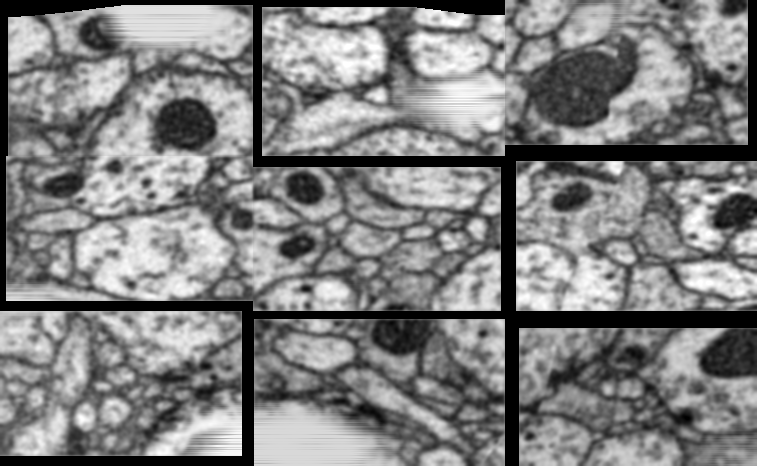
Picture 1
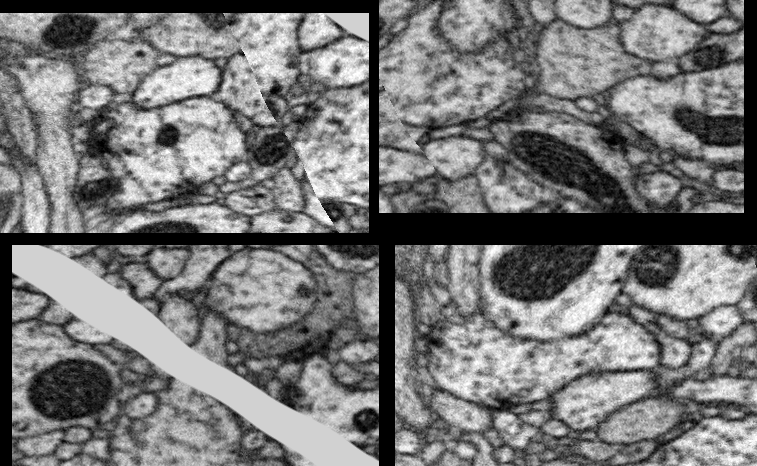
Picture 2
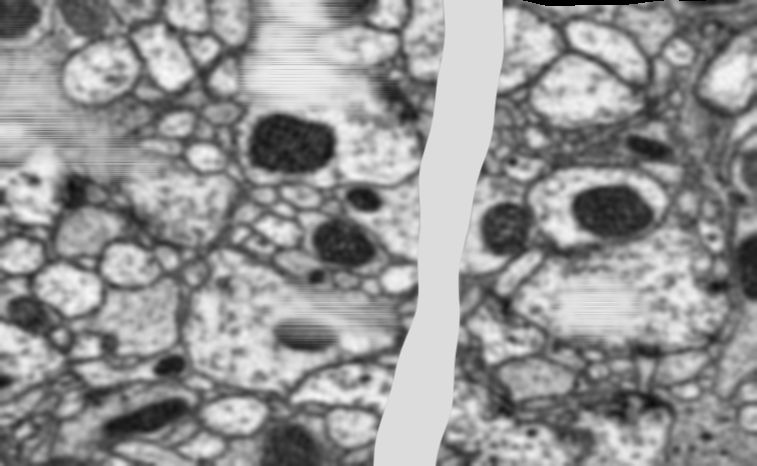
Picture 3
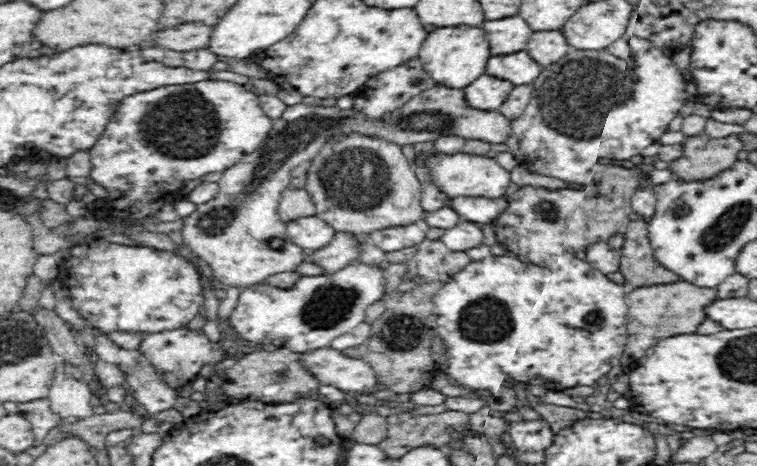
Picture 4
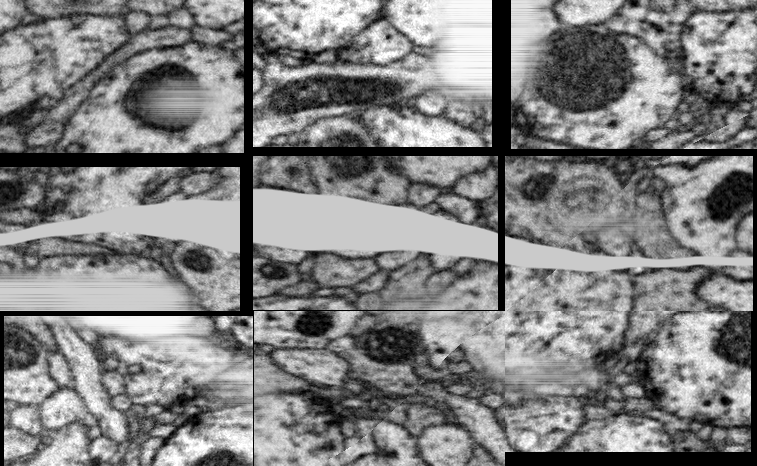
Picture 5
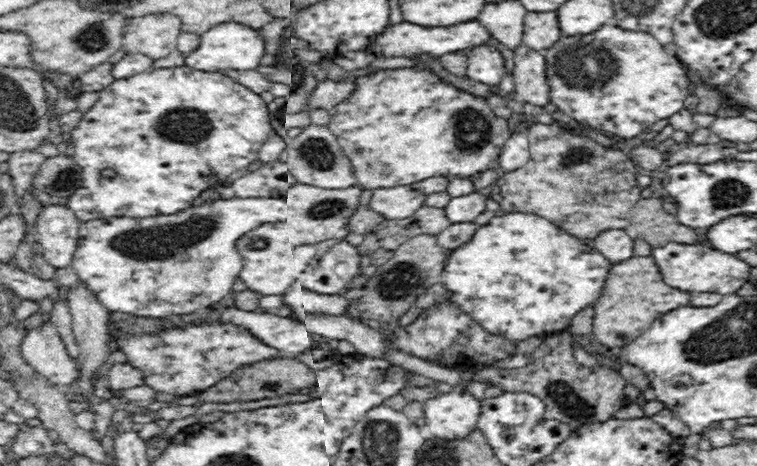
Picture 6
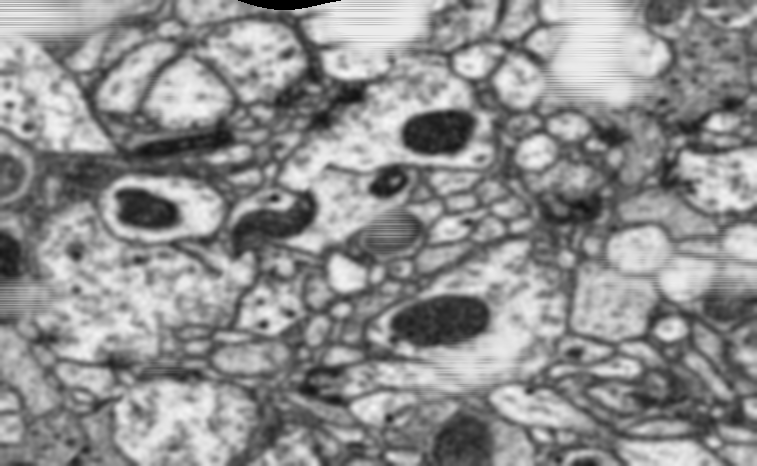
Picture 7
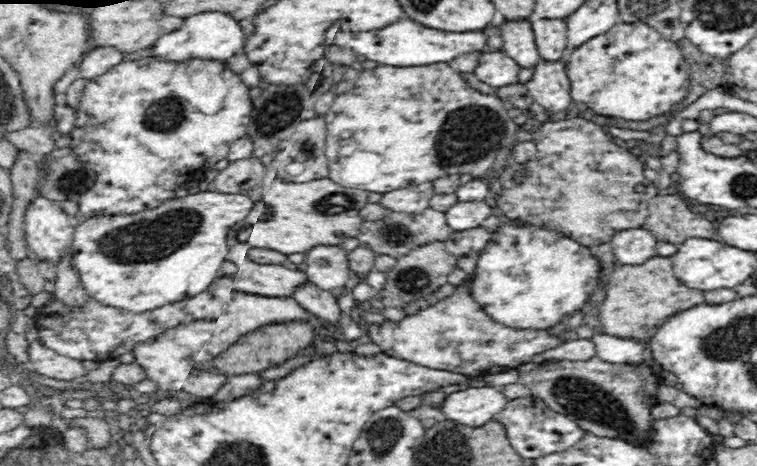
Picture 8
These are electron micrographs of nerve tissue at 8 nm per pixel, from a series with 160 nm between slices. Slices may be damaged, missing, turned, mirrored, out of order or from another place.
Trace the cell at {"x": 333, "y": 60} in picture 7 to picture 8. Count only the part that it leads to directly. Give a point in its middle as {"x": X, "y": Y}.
{"x": 405, "y": 44}

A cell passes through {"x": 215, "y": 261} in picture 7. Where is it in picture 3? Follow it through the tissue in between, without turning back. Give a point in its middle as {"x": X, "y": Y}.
{"x": 505, "y": 281}

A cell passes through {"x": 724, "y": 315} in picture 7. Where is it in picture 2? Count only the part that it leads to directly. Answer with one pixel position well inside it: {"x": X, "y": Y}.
{"x": 716, "y": 50}

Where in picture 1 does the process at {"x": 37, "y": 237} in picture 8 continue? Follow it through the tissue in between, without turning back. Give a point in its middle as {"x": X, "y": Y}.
{"x": 60, "y": 268}

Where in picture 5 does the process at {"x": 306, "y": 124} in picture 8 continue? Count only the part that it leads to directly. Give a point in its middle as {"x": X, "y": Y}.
{"x": 289, "y": 171}

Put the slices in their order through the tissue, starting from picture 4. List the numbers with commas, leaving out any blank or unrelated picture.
4, 5, 1, 6, 8, 2, 3, 7

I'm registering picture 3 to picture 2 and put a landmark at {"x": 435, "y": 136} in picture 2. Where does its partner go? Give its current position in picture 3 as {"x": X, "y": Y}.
{"x": 269, "y": 397}

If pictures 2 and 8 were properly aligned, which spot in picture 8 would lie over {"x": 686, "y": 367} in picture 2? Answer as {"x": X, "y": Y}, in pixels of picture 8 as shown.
{"x": 304, "y": 291}

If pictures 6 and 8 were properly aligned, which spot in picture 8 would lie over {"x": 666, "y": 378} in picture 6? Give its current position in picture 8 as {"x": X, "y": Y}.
{"x": 688, "y": 377}

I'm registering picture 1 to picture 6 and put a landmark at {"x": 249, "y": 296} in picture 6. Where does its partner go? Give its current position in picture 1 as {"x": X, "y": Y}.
{"x": 248, "y": 279}

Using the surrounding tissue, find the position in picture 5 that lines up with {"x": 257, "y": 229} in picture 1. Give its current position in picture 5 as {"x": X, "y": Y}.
{"x": 235, "y": 261}

